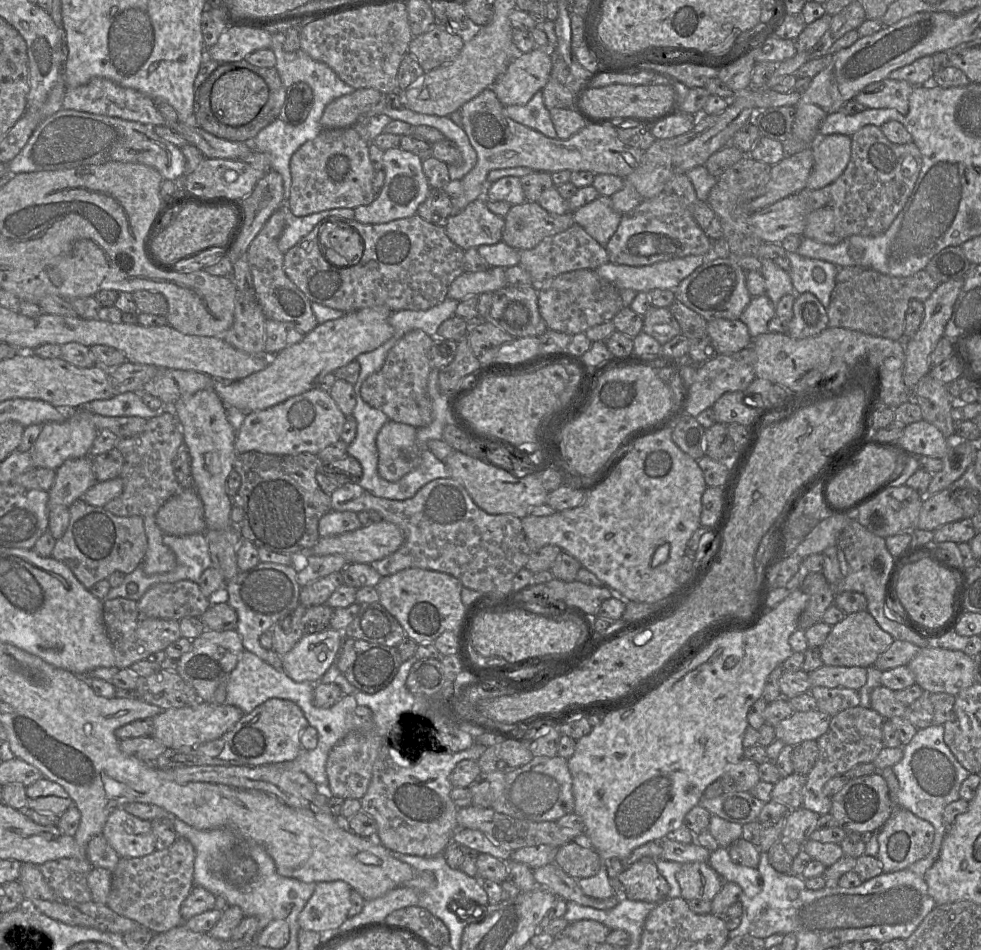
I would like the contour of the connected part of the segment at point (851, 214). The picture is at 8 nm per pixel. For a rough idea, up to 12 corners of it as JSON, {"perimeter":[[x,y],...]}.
{"perimeter":[[875,125],[851,136],[841,176],[798,193],[804,237],[880,235],[914,189],[922,154]]}

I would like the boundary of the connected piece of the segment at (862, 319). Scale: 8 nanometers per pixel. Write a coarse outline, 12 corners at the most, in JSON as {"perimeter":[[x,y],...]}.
{"perimeter":[[864,269],[836,283],[828,326],[903,340],[911,300],[939,284],[924,270]]}

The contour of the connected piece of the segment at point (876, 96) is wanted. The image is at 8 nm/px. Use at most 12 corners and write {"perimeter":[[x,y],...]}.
{"perimeter":[[888,77],[854,99],[867,108],[893,108],[906,115],[914,87]]}

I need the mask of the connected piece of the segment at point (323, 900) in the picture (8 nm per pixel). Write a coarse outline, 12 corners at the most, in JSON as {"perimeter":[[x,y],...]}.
{"perimeter":[[316,883],[298,916],[301,929],[324,933],[348,918],[352,888]]}

